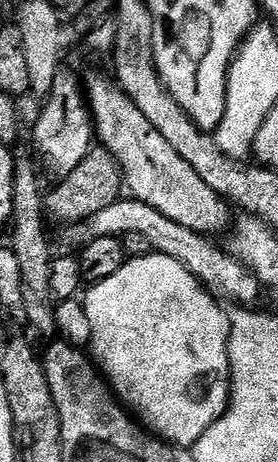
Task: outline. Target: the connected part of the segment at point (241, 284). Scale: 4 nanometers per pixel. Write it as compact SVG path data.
M123 197L118 202L102 209L87 222L81 222L74 228L71 239L76 245L82 244L96 237L109 237L110 235L122 237L125 233L137 233L149 241L152 252L156 255L164 255L177 265L186 268L195 276L203 286L209 288L218 298L229 297L237 302L235 304L252 306L261 292L261 284L256 277L233 255L226 250L215 249L212 240L201 234L195 234L191 229L185 229L185 225L177 225L177 221L169 221L153 205L145 205L141 201L130 197Z

